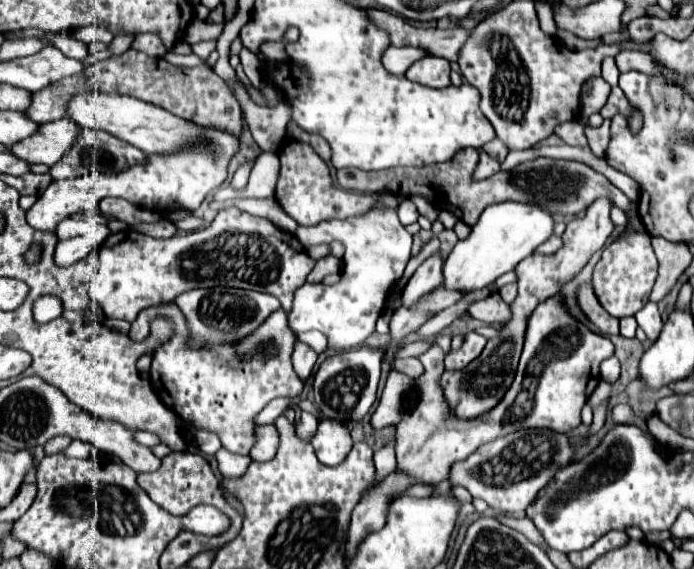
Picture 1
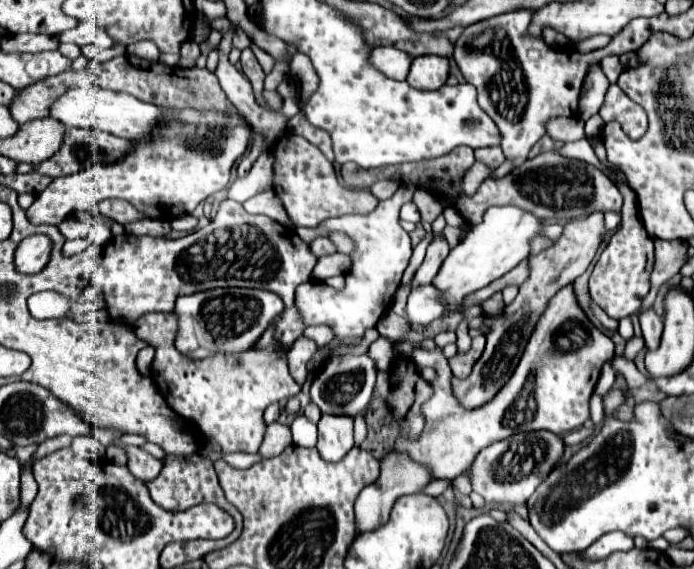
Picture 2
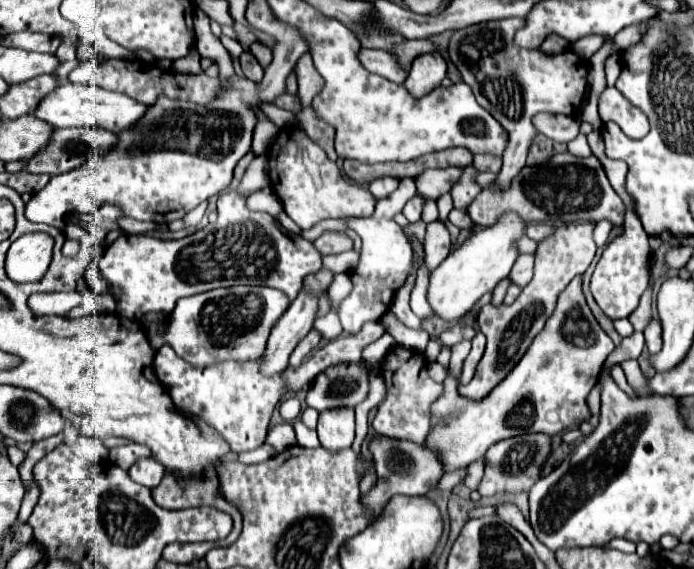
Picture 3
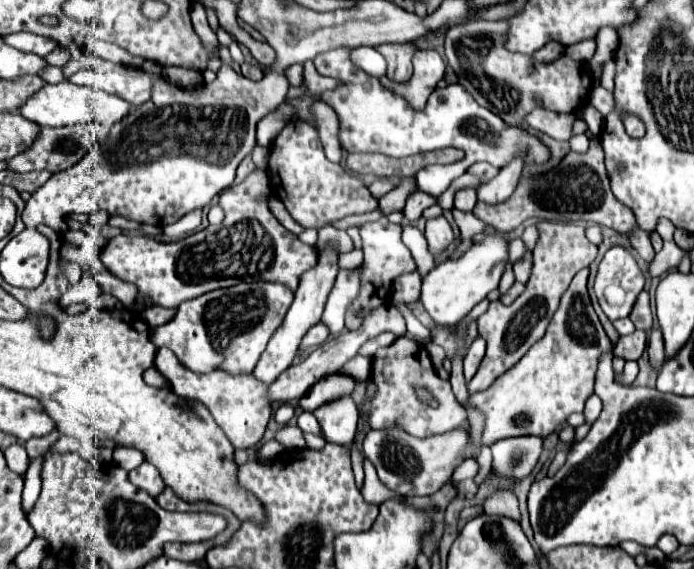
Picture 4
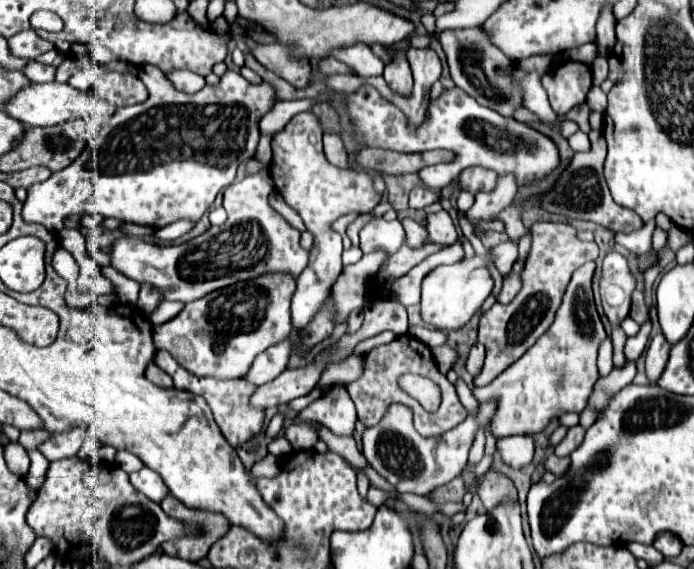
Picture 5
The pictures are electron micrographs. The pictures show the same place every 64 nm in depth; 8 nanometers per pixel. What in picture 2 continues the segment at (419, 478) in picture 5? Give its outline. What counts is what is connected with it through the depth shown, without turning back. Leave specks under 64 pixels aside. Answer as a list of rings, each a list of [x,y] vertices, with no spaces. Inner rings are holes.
[[[388,452],[384,458],[382,458],[382,464],[380,464],[380,478],[366,486],[358,500],[356,500],[356,532],[368,532],[368,530],[376,530],[380,526],[384,526],[388,522],[388,514],[392,510],[392,504],[404,496],[404,494],[416,494],[422,490],[422,486],[426,486],[430,482],[430,476],[428,476],[428,470],[416,462],[412,462],[408,456],[404,454],[398,454],[398,452]]]

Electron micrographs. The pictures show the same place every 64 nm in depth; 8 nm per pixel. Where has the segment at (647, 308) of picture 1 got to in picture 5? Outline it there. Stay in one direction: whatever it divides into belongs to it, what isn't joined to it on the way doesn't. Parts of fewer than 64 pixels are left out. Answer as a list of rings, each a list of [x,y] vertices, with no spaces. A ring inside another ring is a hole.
[[[656,334],[652,340],[650,340],[650,346],[646,350],[646,374],[652,382],[656,382],[666,366],[666,360],[668,360],[668,352],[670,352],[670,346],[666,342],[666,338],[662,334]]]

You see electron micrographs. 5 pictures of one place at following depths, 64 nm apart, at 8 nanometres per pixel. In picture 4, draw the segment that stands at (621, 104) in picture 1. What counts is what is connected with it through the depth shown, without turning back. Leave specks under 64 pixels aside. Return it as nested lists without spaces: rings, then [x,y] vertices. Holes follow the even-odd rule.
[[[602,86],[592,88],[592,92],[590,92],[590,102],[596,106],[596,110],[598,110],[602,116],[608,116],[608,112],[612,112],[612,108],[616,108],[616,100],[614,100],[612,92],[604,90]],[[622,112],[622,120],[624,120],[624,126],[626,126],[628,136],[632,136],[632,138],[644,136],[644,122],[638,116],[632,116],[632,114]]]

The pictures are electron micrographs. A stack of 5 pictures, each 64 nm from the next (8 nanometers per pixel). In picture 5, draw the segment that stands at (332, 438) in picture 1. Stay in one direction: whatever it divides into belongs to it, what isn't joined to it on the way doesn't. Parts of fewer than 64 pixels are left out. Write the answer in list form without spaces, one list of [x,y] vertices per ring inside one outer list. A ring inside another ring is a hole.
[[[332,388],[320,400],[304,408],[294,419],[295,424],[307,420],[326,426],[336,436],[352,436],[356,424],[356,408],[344,388]]]

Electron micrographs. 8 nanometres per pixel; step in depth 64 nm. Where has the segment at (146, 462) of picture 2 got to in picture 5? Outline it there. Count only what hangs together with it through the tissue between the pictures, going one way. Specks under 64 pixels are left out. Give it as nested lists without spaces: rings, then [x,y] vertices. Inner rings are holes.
[[[144,466],[142,470],[138,470],[138,472],[132,472],[130,474],[130,482],[132,482],[132,486],[138,490],[138,492],[142,492],[142,494],[146,494],[150,500],[154,500],[154,502],[160,502],[166,494],[168,494],[168,488],[166,488],[166,484],[162,482],[162,478],[154,472],[154,470],[150,470],[148,466]]]

